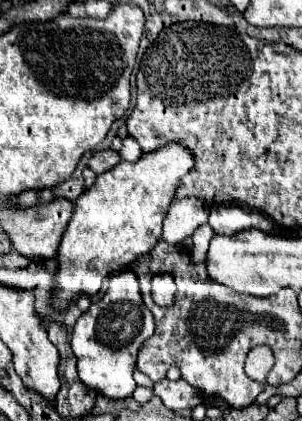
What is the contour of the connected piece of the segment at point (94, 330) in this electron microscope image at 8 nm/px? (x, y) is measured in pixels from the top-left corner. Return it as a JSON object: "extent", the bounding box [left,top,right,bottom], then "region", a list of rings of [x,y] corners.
{"extent":[71,269,153,399],"region":[[[127,269],[119,271],[111,277],[105,295],[91,303],[89,311],[85,311],[73,331],[71,331],[71,349],[77,357],[79,379],[93,391],[103,393],[109,399],[125,399],[135,391],[133,371],[137,363],[137,353],[153,335],[153,315],[145,307],[137,273]]]}

